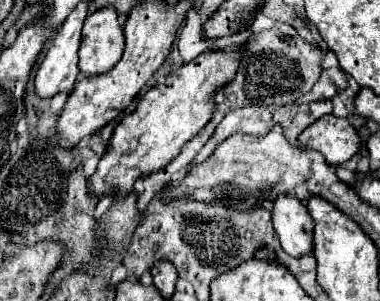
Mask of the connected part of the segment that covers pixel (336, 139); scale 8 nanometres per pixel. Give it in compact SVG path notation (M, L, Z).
M326 114L300 134L300 144L318 150L328 164L342 164L360 150L360 136L346 118Z

